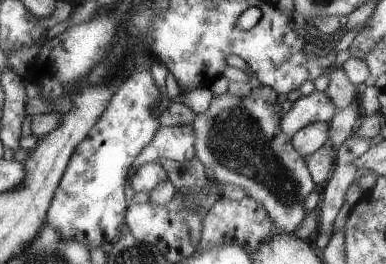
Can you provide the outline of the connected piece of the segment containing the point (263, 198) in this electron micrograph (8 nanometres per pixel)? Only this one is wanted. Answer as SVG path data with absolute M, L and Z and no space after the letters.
M220 86L215 89L207 111L197 114L191 127L194 156L211 169L212 178L219 184L239 185L263 206L281 232L291 234L305 217L303 201L313 191L314 181L307 173L302 154L279 129L279 122L272 87L259 86L248 97L237 97Z

